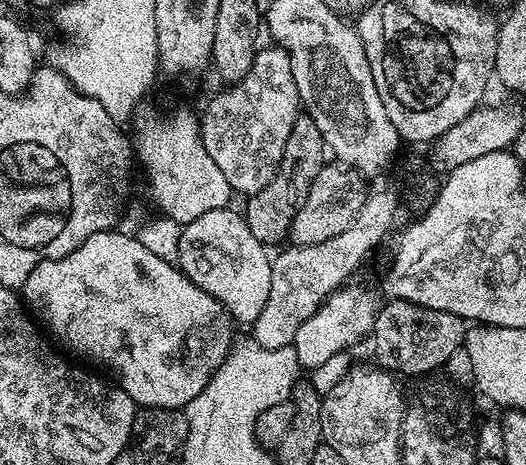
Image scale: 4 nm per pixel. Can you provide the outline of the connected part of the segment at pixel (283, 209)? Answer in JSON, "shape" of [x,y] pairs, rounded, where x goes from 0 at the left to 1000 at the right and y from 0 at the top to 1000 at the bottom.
{"shape":[[[570,241],[557,265],[557,282],[549,282],[549,301],[542,305],[542,325],[534,325],[534,351],[519,385],[511,385],[511,394],[504,394],[496,411],[468,426],[470,486],[473,497],[481,497],[481,505],[489,505],[498,527],[521,529],[521,518],[530,518],[536,510],[540,516],[551,503],[557,471],[565,454],[580,445],[580,428],[587,428],[587,402],[595,402],[595,385],[603,385],[603,368],[610,368],[610,359],[618,353],[614,329],[618,331],[614,292],[610,282],[603,282],[603,265],[595,265],[584,241]]]}

